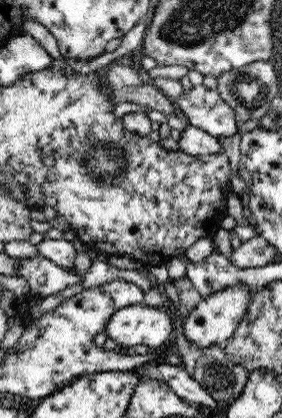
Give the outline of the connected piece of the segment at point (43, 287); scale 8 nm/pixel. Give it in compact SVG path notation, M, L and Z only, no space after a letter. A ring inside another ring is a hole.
M47 258L20 259L20 275L31 286L31 295L45 297L80 282L79 277Z

